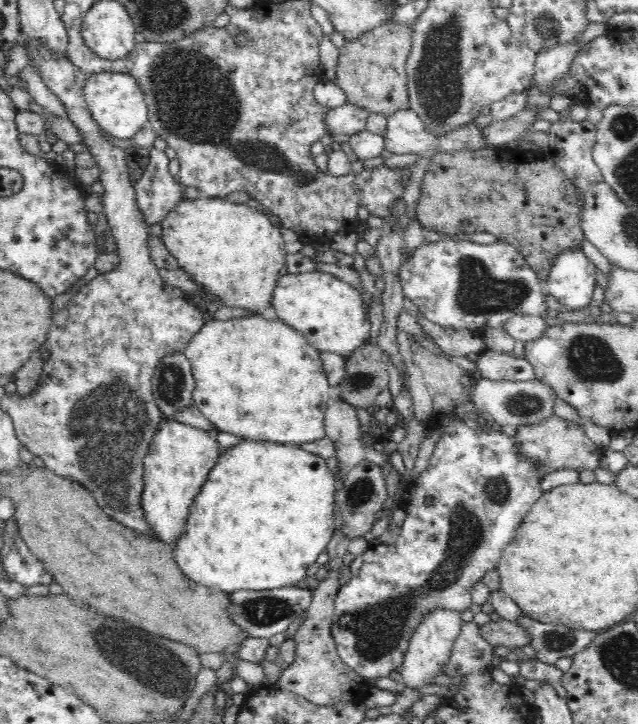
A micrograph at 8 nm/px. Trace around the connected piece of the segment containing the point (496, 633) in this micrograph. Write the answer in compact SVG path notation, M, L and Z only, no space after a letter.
M500 619L499 622L488 622L480 626L480 637L493 648L507 646L517 652L521 647L530 644L528 631L515 624L514 621Z

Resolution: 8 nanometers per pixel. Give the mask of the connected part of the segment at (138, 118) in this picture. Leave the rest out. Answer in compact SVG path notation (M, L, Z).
M100 72L89 75L84 86L86 103L96 123L114 138L130 140L147 124L148 105L144 93L132 76L121 72Z

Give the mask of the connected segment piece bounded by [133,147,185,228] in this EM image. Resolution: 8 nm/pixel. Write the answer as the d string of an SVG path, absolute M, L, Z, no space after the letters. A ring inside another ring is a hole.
M153 147L144 174L133 185L137 206L149 228L162 222L185 198L179 180L168 170L168 162L166 152Z

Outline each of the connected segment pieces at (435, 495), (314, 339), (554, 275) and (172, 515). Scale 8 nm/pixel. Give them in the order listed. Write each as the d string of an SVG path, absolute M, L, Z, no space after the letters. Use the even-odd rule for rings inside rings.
M449 416L441 420L439 427L442 428L443 434L435 444L428 468L419 474L415 486L406 491L405 499L399 503L406 511L406 517L396 542L394 544L381 543L375 547L370 546L365 552L356 556L350 564L350 580L342 585L337 593L331 626L333 643L342 663L346 667L352 668L359 676L372 680L388 677L391 672L398 671L408 651L412 632L416 630L416 626L422 622L422 618L428 614L428 611L436 610L436 608L446 608L460 612L469 610L472 605L470 592L474 585L482 580L488 570L497 568L503 550L516 536L517 528L522 524L528 510L532 508L532 505L543 493L540 487L542 478L539 478L537 468L531 462L527 462L525 458L517 456L515 450L513 450L513 439L510 436L505 435L502 431L494 431L486 427L476 428L475 431L470 421L458 419L458 417L451 419Z
M314 270L282 276L273 292L272 307L278 319L298 330L320 352L352 356L370 338L368 306L359 291L332 273Z
M569 251L557 257L555 266L550 271L548 282L544 284L546 293L554 296L560 306L564 306L569 312L584 310L589 302L592 302L592 294L596 286L596 266L592 264L584 252Z
M162 418L157 431L149 440L144 463L142 503L150 525L161 542L172 544L183 531L185 516L193 498L204 484L222 449L215 433L194 428L174 419Z

